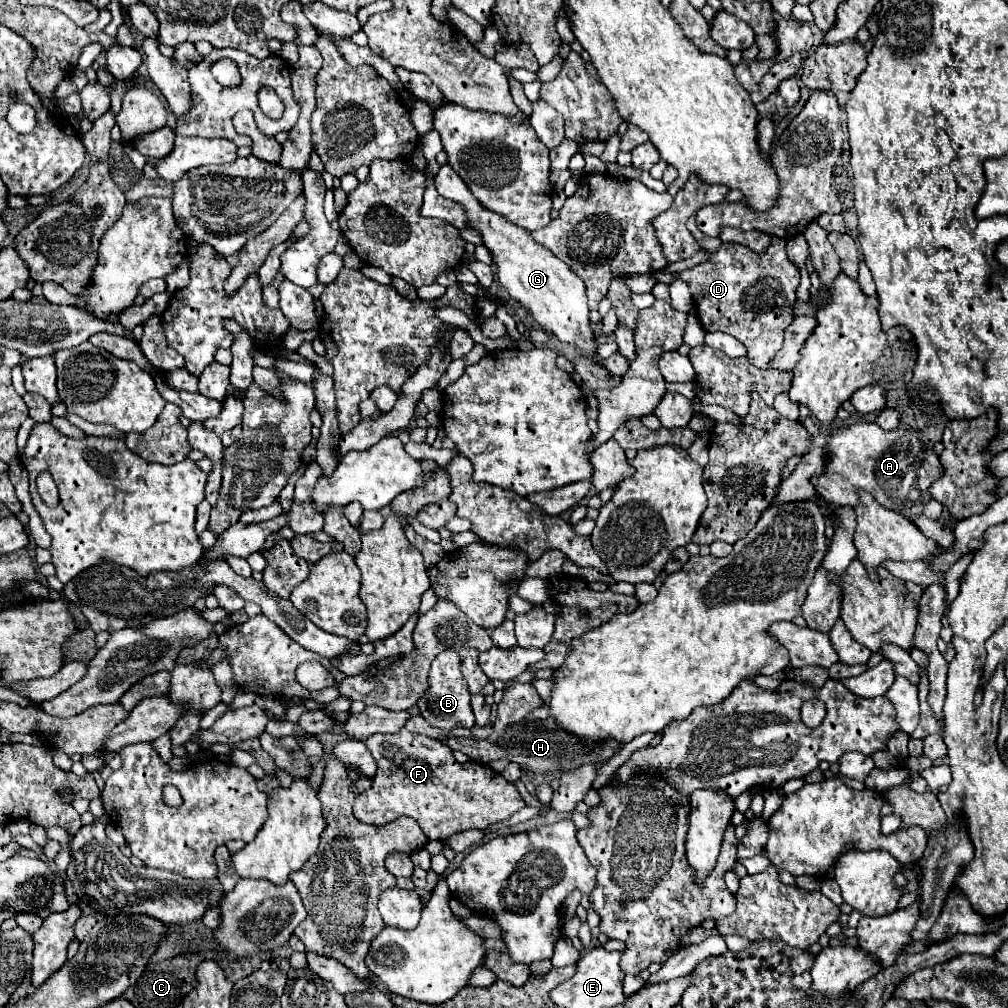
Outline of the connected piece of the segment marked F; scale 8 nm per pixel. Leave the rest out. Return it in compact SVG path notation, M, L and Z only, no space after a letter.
M402 728L400 732L394 734L374 734L368 740L364 740L364 744L378 764L372 786L364 794L360 794L354 802L354 816L366 824L382 826L398 816L410 816L418 822L418 826L430 840L446 840L448 836L462 830L470 830L470 828L484 830L490 824L510 818L514 812L518 812L524 806L524 800L518 794L516 786L506 782L502 774L474 760L468 760L464 764L456 762L448 746L428 736L420 736Z

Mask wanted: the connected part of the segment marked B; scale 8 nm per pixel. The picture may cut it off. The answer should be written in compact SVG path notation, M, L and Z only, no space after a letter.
M444 650L440 652L430 668L430 680L428 680L428 688L424 690L424 694L418 698L416 706L420 708L420 716L430 724L436 726L440 730L452 730L452 728L472 728L474 726L474 714L470 708L470 692L468 692L468 684L462 678L460 672L460 660L458 654L454 650Z

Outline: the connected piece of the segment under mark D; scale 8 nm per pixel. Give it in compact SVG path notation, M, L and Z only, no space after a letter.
M772 238L770 246L766 252L758 254L742 244L722 244L716 252L708 254L708 260L688 268L678 274L682 282L688 284L692 298L696 300L696 312L702 328L706 332L726 332L740 340L748 352L750 352L750 362L758 368L768 368L770 358L782 348L784 344L784 330L792 324L794 314L792 306L796 304L796 288L800 284L800 268L788 260L786 254L786 244L784 240Z

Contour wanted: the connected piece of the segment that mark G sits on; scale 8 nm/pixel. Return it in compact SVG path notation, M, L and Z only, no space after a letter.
M448 164L440 168L434 184L440 196L462 204L462 208L466 210L468 228L476 230L482 238L482 244L490 250L498 280L510 292L510 296L516 298L532 314L532 318L544 330L552 332L558 341L576 344L582 356L588 356L596 362L598 358L596 340L592 336L590 322L588 322L590 310L586 304L584 282L562 260L558 260L552 252L548 252L542 244L538 244L526 228L512 224L504 216L482 208L482 204L474 198L474 194L468 190L462 178Z

